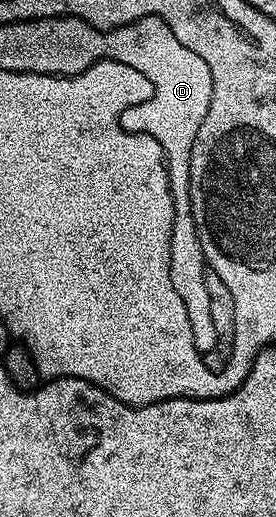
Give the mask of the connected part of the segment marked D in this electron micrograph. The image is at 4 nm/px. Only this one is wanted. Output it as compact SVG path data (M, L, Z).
M59 16L55 22L55 34L65 34L65 48L71 46L71 76L76 76L84 68L99 60L125 62L125 66L135 66L149 82L153 82L153 98L125 110L119 115L119 125L126 132L149 134L157 138L167 163L169 186L173 194L173 238L169 242L169 278L181 306L185 306L185 318L193 333L193 346L199 352L214 350L217 346L218 323L212 321L206 277L208 266L203 259L201 238L197 238L197 222L191 212L189 198L189 158L193 154L193 142L197 142L197 130L209 114L209 102L213 98L213 74L201 54L193 54L189 46L181 46L173 30L161 18L146 16L120 28L104 30L86 24L75 16Z

